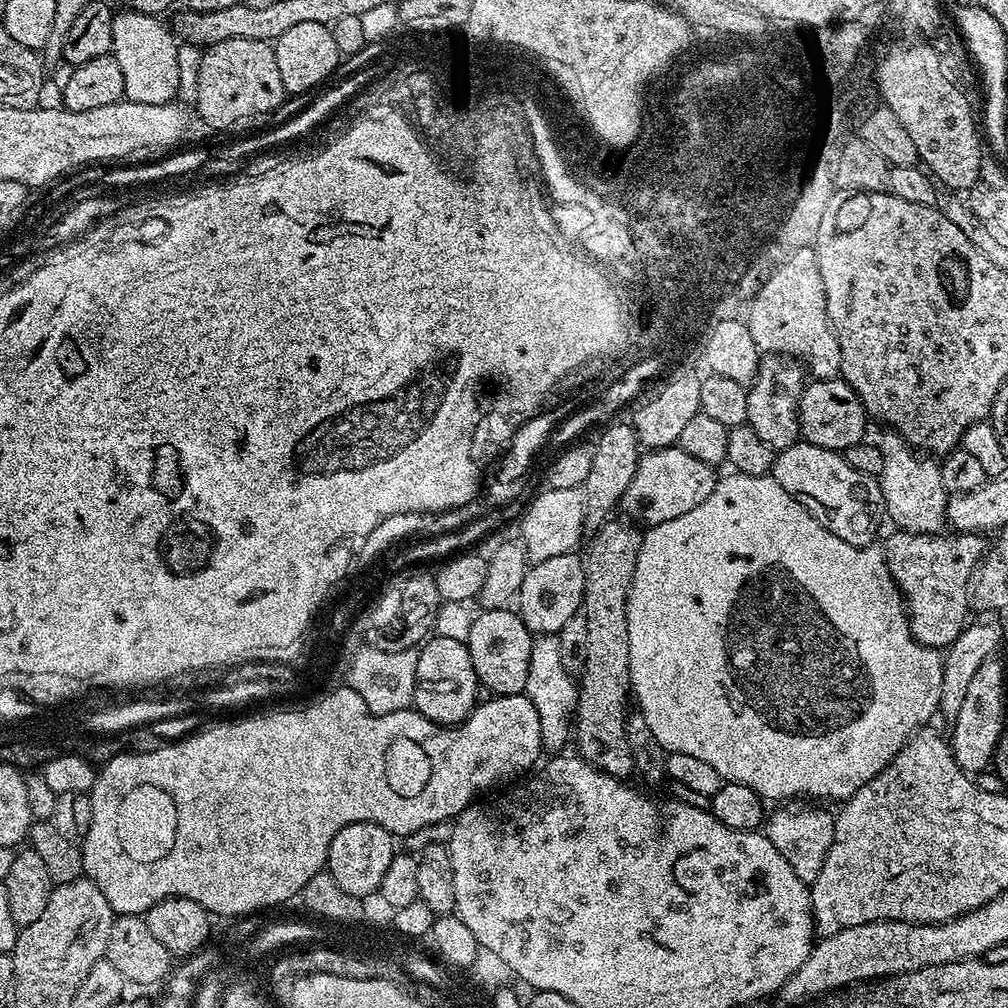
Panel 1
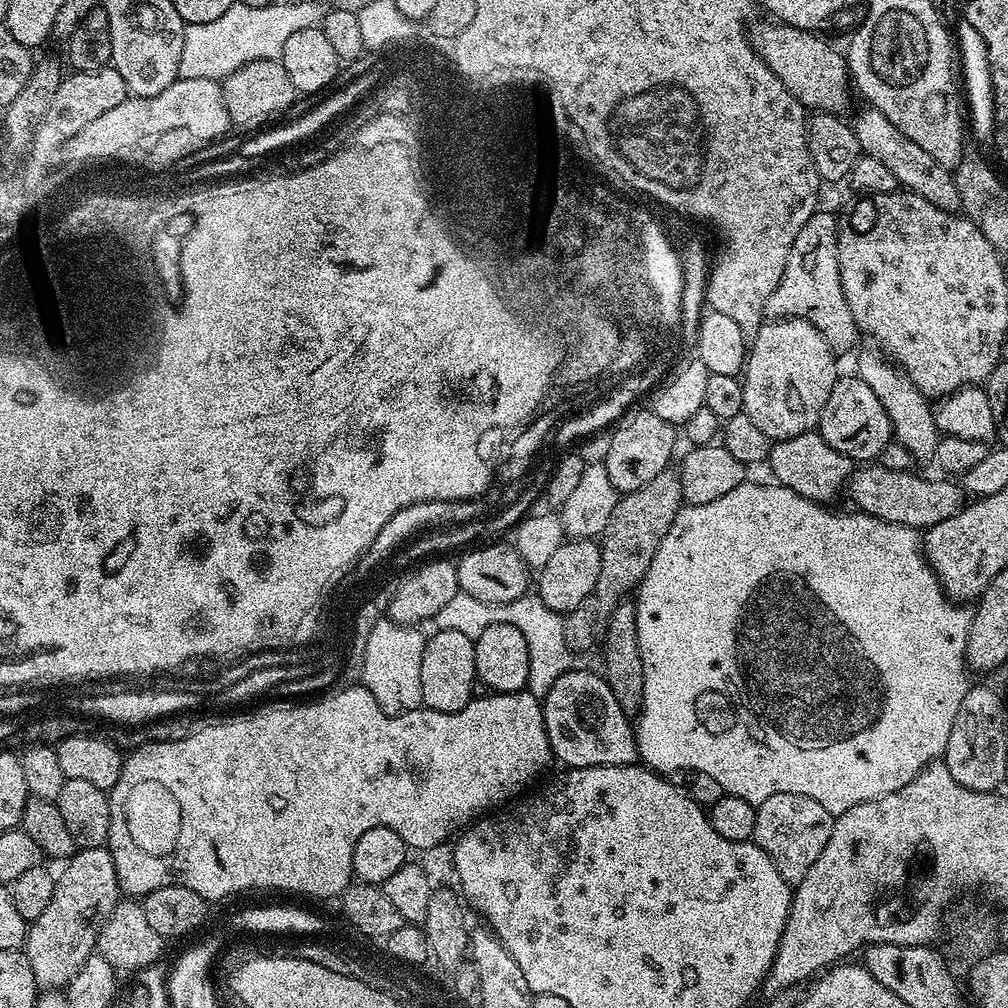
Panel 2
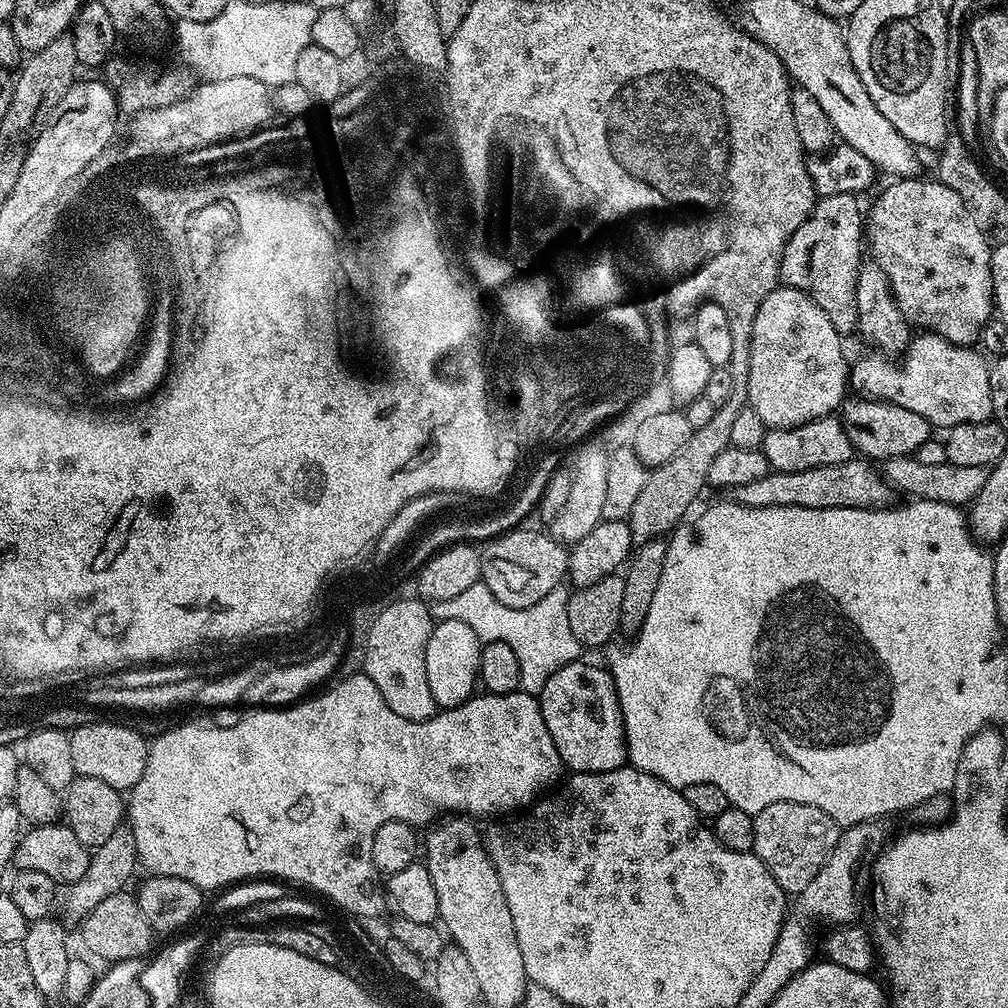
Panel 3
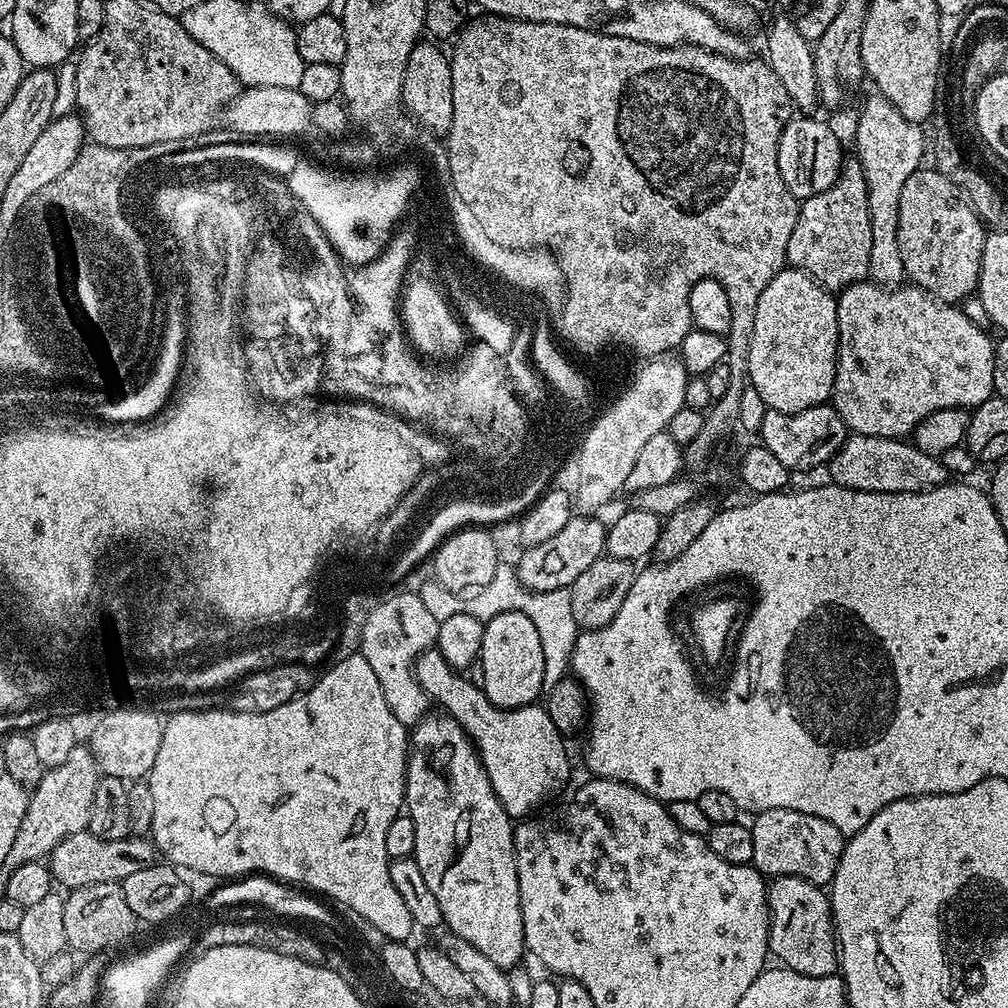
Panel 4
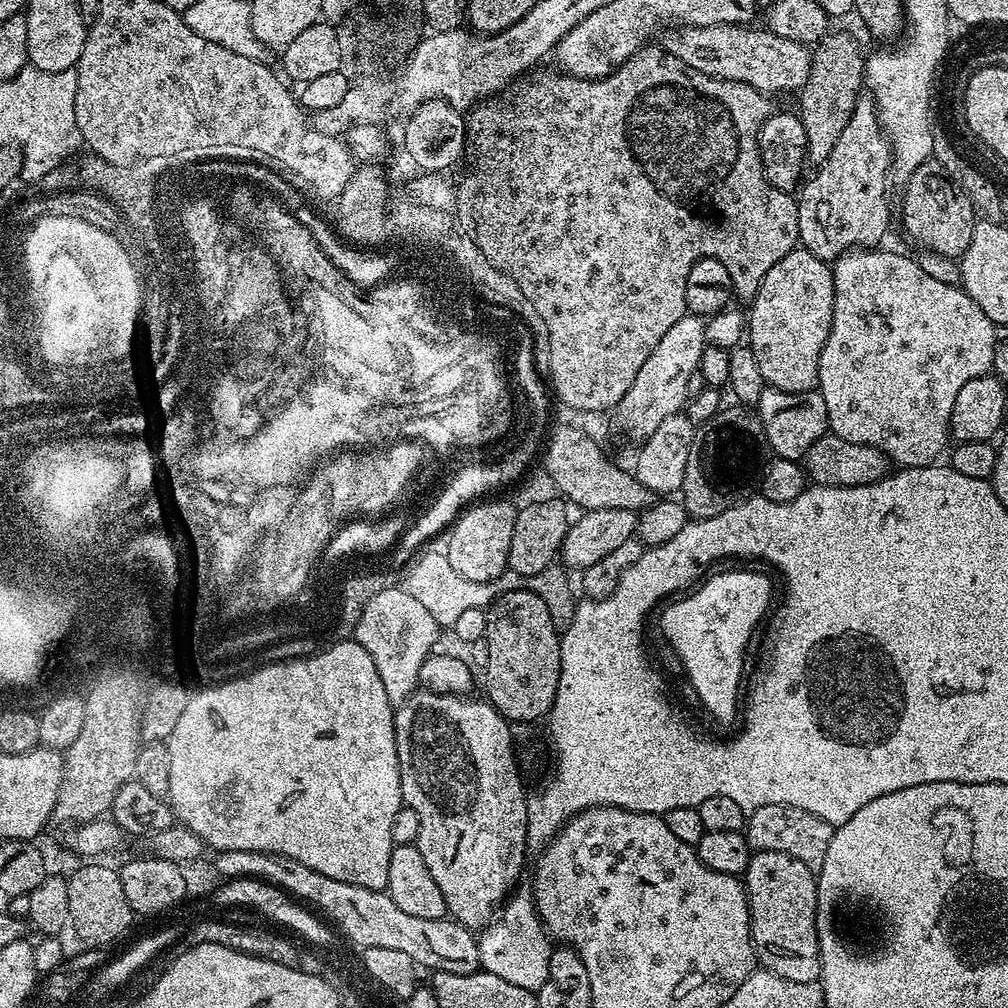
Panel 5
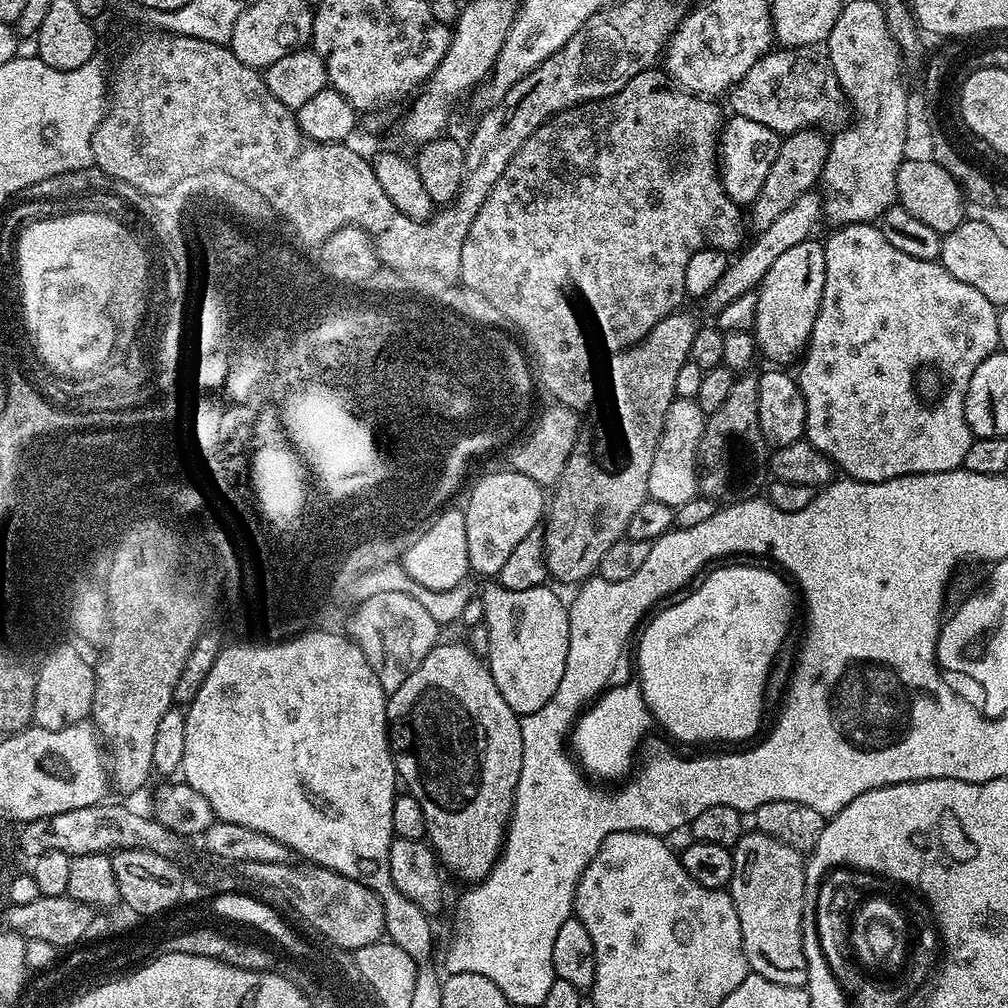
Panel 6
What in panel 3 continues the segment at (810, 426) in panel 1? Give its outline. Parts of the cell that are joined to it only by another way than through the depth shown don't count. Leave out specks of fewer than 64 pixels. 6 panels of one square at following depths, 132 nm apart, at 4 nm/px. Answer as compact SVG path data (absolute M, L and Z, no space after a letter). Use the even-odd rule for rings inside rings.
M845 399L842 405L842 423L853 449L872 462L883 462L892 456L911 456L918 450L918 446L922 446L922 442L931 440L934 436L933 425L922 418L922 414L914 414L914 410L889 404L887 400Z

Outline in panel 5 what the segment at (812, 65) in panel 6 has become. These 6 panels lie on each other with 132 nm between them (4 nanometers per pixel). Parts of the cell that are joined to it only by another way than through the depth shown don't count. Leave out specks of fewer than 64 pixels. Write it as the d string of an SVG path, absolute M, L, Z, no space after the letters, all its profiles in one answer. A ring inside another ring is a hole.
M719 24L718 26L672 26L667 29L662 47L665 52L682 58L686 66L702 70L719 80L744 82L754 90L765 94L772 92L799 93L806 82L812 65L812 52L805 45L778 38L778 34L752 28L743 24Z

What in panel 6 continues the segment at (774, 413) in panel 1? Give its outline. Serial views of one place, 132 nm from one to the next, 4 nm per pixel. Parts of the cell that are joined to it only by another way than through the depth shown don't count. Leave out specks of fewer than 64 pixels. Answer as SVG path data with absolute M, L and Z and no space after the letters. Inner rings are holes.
M816 238L798 242L791 250L785 250L774 261L774 266L766 270L766 278L762 278L756 292L758 298L758 314L754 335L756 347L772 360L773 365L788 366L792 359L803 353L808 347L808 339L814 326L814 318L818 318L818 306L822 306L822 290L826 286L826 254L823 243Z

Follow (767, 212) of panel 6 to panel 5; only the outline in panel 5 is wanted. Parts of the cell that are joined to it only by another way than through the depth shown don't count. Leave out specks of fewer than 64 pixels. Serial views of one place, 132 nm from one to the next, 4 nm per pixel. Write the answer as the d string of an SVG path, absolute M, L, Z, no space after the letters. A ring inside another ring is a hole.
M829 31L828 35L815 45L810 74L798 93L798 115L802 130L806 130L808 160L813 165L819 166L823 160L830 158L830 150L834 150L838 137L842 135L842 129L846 122L850 122L850 114L854 114L854 106L856 101L861 99L862 87L865 85L865 59L865 53L860 53L859 42L848 32Z

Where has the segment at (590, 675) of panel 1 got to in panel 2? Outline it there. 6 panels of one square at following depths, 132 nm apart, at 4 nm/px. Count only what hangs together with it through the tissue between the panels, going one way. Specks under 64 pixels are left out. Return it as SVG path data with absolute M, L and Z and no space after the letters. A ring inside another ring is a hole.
M672 470L658 474L658 478L646 482L646 486L638 486L638 490L625 492L617 499L614 514L610 514L610 522L606 522L606 530L598 540L602 567L598 569L594 604L601 613L611 612L622 598L633 595L646 570L650 570L650 562L654 562L654 554L658 554L666 530L674 526L674 518L684 503L679 475Z

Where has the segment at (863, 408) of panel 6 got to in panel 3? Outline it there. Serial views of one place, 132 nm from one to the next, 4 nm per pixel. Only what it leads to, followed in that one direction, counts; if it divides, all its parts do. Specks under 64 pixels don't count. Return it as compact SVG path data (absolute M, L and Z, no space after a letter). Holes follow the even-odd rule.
M924 330L916 335L909 339L901 364L891 364L891 359L876 350L868 350L865 356L854 360L850 368L851 391L869 400L887 400L914 410L914 414L922 414L929 424L941 430L962 422L993 419L989 361L975 347L951 344L934 332Z

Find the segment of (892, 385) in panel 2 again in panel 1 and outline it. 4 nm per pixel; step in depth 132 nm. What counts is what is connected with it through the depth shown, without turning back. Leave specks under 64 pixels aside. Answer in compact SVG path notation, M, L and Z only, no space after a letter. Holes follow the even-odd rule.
M880 430L884 432L871 433L870 440L882 450L882 474L880 475L880 489L884 499L884 511L889 521L893 520L897 529L906 532L917 532L923 536L934 536L943 533L948 518L948 497L950 493L942 482L940 465L931 455L921 454L912 445L905 442L896 432Z

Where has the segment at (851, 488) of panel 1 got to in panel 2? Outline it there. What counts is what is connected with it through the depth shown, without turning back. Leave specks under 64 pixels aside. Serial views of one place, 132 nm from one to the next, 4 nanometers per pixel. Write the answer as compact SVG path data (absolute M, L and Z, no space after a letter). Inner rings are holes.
M816 430L798 434L794 438L775 441L766 464L767 467L772 467L771 479L780 487L794 490L802 498L825 506L831 505L833 503L831 500L839 492L845 491L854 468L853 461L831 448Z

